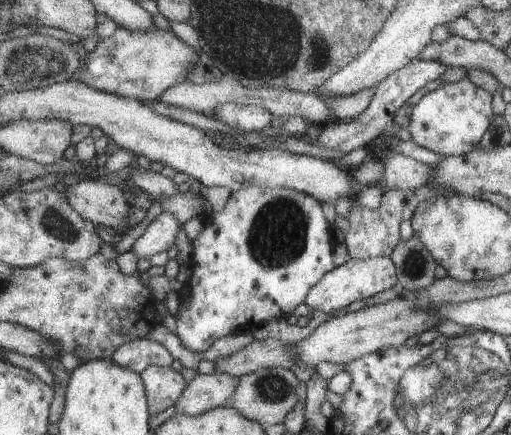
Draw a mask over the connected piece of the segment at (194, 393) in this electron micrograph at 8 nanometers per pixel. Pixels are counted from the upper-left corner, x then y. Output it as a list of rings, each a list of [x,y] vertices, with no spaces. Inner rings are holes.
[[[199,374],[185,386],[176,405],[177,414],[195,416],[215,407],[231,407],[231,394],[237,386],[237,377],[227,374]]]

